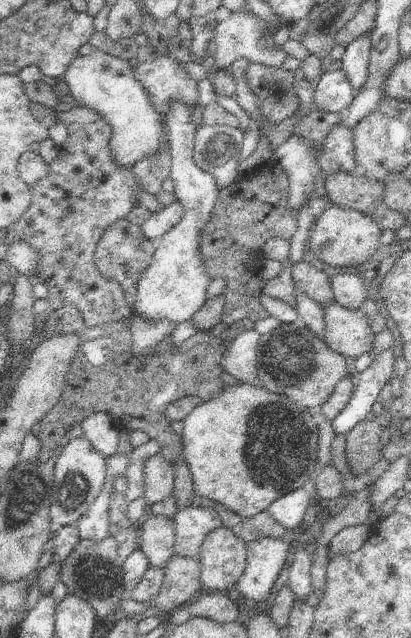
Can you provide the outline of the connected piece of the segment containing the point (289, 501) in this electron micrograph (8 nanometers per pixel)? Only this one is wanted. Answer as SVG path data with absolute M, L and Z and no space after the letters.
M300 487L298 490L275 500L266 510L285 529L298 530L309 508L311 495Z

